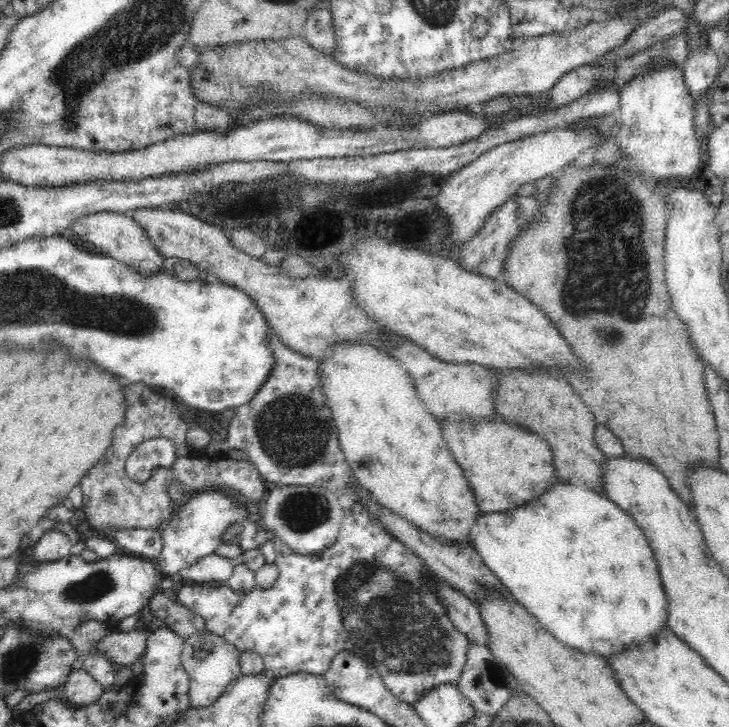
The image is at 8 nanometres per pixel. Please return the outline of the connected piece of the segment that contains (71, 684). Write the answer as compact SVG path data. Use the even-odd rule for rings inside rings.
M82 669L69 675L65 687L64 698L74 706L96 703L104 692L104 687Z

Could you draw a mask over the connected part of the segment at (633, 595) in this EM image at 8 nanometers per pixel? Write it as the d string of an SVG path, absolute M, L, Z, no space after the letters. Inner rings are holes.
M559 477L554 484L544 492L534 496L532 500L524 502L522 506L516 506L514 510L506 512L482 513L472 520L470 528L470 544L482 557L484 564L492 571L492 574L500 580L500 583L508 589L512 598L516 599L523 607L540 623L542 628L564 646L570 646L582 653L595 653L602 658L610 657L617 653L625 652L626 649L635 648L650 636L656 635L666 624L666 597L662 590L662 581L658 570L655 554L645 537L641 525L638 524L625 510L614 504L604 494L598 494L594 490L580 482L562 482Z

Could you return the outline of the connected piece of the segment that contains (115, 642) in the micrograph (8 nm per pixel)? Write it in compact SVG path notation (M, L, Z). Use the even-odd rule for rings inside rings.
M148 623L146 626L146 629L140 632L113 630L98 644L98 651L108 655L116 666L132 665L145 654L145 642L150 636L150 626Z

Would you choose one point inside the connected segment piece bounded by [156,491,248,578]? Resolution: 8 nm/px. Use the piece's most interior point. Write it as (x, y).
(196, 531)

